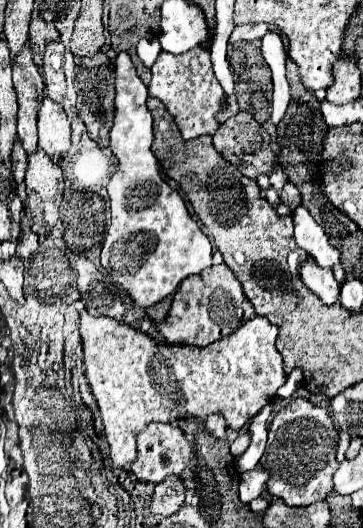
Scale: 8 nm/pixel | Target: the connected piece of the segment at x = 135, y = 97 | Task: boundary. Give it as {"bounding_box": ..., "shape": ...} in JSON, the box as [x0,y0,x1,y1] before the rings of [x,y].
{"bounding_box":[101,51,213,307],"shape":[[[121,51],[115,59],[115,73],[117,73],[115,123],[109,133],[109,137],[111,137],[109,149],[119,159],[119,169],[107,185],[113,223],[107,227],[107,233],[105,233],[105,243],[103,243],[103,251],[101,251],[101,267],[105,267],[109,271],[113,281],[117,281],[125,291],[129,291],[131,299],[139,307],[151,307],[151,305],[163,301],[167,295],[175,293],[175,289],[179,287],[179,283],[183,279],[187,279],[189,275],[197,275],[205,267],[209,267],[213,245],[211,245],[209,237],[201,231],[201,227],[191,219],[179,191],[171,189],[165,183],[165,179],[161,177],[157,157],[151,151],[153,117],[151,117],[151,111],[147,109],[147,97],[149,97],[147,85],[139,79],[135,65],[131,63],[131,57],[125,51]]]}

